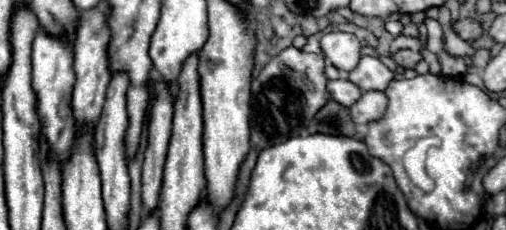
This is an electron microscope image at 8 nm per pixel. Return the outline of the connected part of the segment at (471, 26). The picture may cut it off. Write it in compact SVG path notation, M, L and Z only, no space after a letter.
M459 19L457 23L453 23L453 29L457 31L457 35L465 41L471 41L471 39L477 39L481 37L483 29L477 21L471 21L471 19Z

